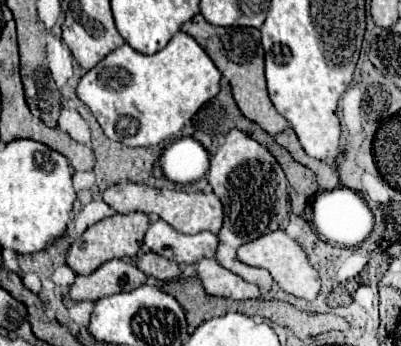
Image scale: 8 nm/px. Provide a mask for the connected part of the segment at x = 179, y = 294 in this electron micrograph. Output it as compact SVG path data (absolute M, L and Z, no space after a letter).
M190 276L182 282L180 280L166 282L162 290L180 302L180 306L186 312L186 320L192 328L200 326L204 320L210 320L212 316L222 316L226 312L236 310L236 302L208 296L196 276Z

